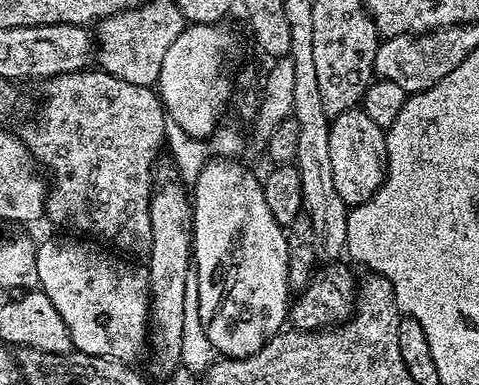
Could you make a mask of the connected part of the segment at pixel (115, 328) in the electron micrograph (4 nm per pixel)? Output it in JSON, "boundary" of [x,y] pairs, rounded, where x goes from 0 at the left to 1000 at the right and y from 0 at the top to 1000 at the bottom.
{"boundary":[[[136,610],[144,616],[102,616],[94,629],[75,639],[77,699],[84,758],[98,766],[98,777],[106,777],[106,787],[115,787],[115,808],[123,808],[123,818],[132,829],[132,839],[140,839],[140,860],[152,883],[152,906],[163,917],[180,917],[182,922],[207,922],[209,927],[238,927],[244,938],[263,943],[284,940],[284,927],[292,922],[294,904],[307,896],[307,836],[311,831],[311,712],[301,696],[284,699],[278,688],[267,688],[261,678],[251,678],[234,655],[211,657],[213,639],[203,631],[188,631],[177,621],[163,621],[152,610]]]}

